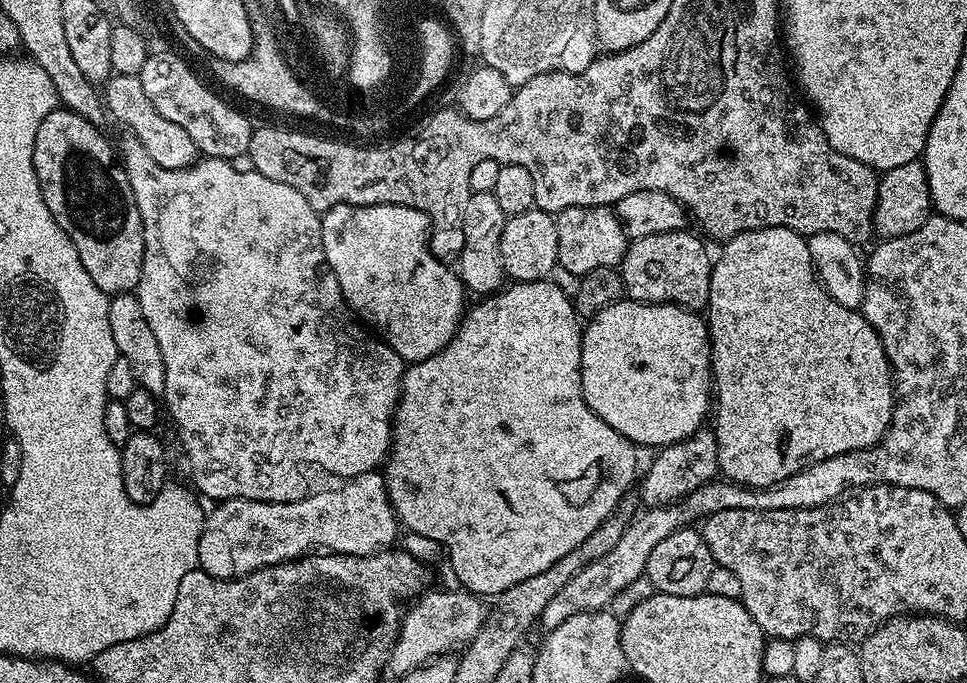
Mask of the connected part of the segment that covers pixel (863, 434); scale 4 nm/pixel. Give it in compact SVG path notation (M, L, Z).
M755 228L740 232L734 238L723 241L720 257L715 257L710 278L710 294L706 309L708 337L712 343L712 382L714 385L714 431L718 446L718 466L725 481L740 484L744 488L769 488L812 464L838 454L857 452L872 448L883 440L892 421L896 405L896 390L892 378L892 363L870 322L863 312L842 306L830 298L828 291L820 284L810 258L807 239L789 228Z

